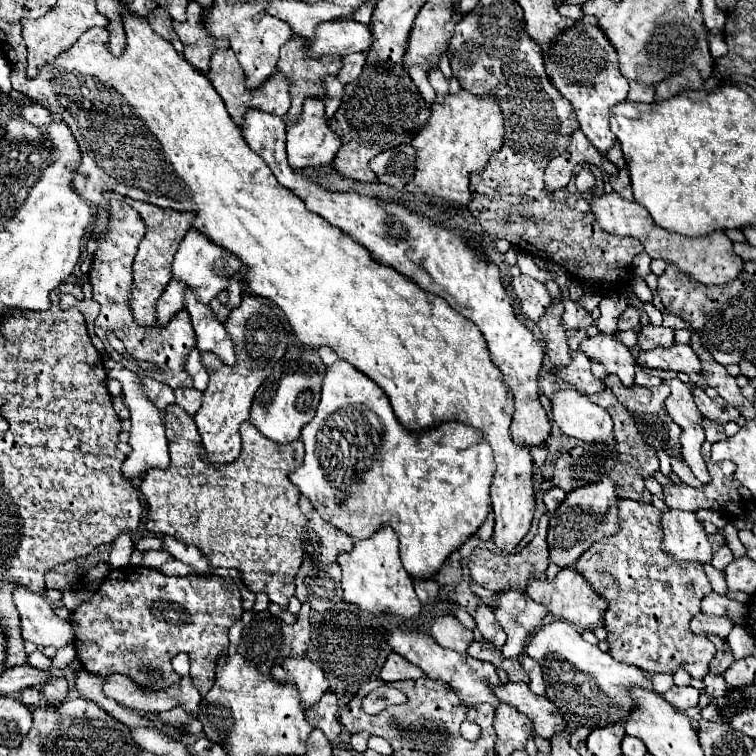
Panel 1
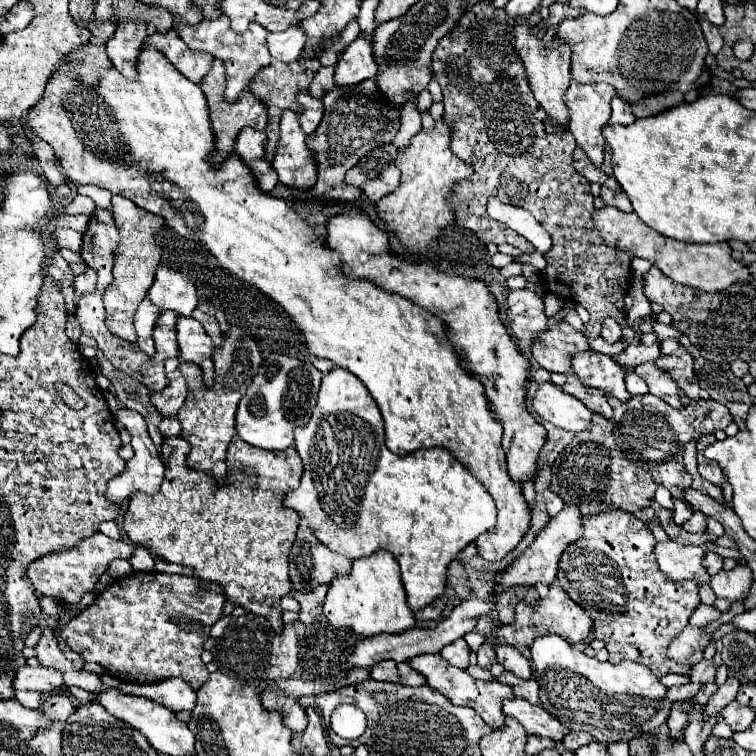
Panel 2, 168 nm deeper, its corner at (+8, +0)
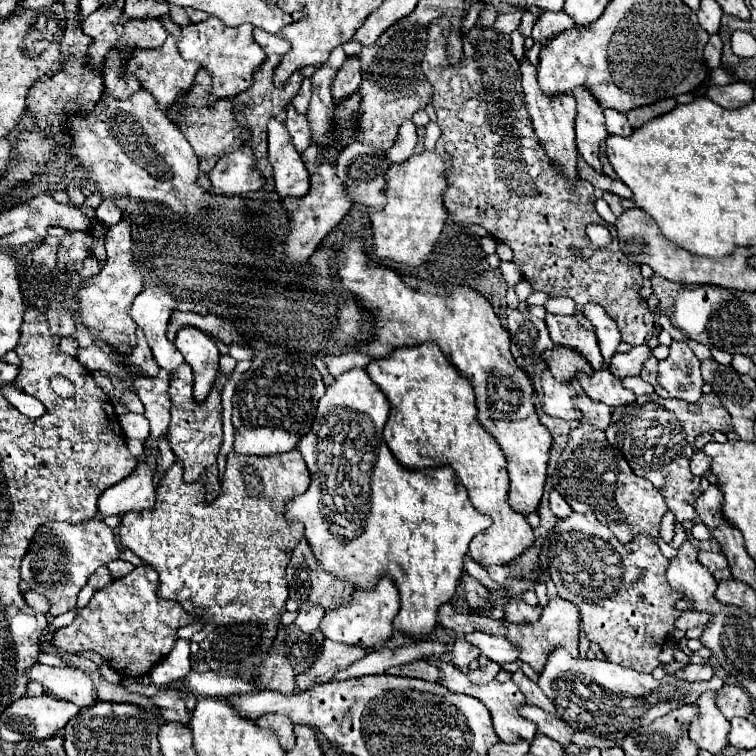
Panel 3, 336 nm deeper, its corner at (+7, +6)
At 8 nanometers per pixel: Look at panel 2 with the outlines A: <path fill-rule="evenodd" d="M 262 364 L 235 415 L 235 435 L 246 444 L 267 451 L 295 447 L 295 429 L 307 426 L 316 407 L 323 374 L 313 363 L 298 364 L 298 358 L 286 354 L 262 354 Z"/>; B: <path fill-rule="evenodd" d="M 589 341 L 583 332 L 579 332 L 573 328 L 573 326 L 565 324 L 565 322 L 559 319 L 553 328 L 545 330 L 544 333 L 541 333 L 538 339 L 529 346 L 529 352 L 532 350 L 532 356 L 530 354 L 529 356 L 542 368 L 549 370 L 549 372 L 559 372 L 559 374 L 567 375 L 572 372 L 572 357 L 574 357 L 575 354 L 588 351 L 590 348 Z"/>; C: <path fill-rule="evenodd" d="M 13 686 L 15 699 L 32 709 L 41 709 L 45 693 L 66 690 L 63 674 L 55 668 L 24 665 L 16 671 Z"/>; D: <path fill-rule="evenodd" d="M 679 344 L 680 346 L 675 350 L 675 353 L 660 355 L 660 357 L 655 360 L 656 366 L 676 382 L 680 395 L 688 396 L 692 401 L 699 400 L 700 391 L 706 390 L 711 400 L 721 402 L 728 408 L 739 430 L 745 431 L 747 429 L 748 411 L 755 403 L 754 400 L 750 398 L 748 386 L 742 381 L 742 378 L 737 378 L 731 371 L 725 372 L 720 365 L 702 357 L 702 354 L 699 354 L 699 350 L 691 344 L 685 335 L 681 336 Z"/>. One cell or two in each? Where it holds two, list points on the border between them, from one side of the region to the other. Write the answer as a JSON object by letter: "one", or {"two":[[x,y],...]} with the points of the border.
{"A":"one","B":"one","C":{"two":[[15,691],[18,689],[37,690],[43,694]]},"D":{"two":[[680,345],[692,357],[695,377],[701,389]]}}

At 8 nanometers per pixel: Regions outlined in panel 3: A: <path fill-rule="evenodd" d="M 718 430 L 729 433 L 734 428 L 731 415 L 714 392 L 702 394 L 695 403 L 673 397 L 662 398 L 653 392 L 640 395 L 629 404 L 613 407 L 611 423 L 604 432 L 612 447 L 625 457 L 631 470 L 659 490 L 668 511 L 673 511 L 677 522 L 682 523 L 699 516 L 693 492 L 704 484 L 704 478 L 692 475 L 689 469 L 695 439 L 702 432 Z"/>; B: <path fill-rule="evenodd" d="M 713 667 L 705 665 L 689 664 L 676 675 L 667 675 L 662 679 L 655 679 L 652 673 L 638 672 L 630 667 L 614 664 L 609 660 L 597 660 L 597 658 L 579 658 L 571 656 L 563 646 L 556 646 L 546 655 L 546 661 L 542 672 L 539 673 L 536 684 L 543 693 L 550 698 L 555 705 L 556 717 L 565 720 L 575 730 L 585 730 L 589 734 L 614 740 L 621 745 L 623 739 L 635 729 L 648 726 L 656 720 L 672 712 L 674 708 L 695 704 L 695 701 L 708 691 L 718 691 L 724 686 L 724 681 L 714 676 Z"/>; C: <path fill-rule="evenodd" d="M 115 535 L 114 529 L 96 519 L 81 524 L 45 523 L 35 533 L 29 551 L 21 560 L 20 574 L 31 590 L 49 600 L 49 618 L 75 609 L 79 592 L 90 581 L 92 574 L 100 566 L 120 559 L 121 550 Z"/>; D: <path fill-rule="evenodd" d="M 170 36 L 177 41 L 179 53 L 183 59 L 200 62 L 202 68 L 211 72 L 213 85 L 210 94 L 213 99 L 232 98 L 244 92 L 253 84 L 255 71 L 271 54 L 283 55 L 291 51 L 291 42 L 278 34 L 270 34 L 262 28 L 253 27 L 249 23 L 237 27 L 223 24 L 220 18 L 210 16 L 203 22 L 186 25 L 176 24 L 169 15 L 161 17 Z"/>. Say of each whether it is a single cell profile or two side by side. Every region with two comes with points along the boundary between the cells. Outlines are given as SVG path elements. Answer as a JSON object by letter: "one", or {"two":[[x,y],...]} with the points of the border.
{"A":"one","B":{"two":[[675,675],[685,681],[700,682],[706,682],[713,677]]},"C":"one","D":{"two":[[254,27],[251,35],[266,56]]}}

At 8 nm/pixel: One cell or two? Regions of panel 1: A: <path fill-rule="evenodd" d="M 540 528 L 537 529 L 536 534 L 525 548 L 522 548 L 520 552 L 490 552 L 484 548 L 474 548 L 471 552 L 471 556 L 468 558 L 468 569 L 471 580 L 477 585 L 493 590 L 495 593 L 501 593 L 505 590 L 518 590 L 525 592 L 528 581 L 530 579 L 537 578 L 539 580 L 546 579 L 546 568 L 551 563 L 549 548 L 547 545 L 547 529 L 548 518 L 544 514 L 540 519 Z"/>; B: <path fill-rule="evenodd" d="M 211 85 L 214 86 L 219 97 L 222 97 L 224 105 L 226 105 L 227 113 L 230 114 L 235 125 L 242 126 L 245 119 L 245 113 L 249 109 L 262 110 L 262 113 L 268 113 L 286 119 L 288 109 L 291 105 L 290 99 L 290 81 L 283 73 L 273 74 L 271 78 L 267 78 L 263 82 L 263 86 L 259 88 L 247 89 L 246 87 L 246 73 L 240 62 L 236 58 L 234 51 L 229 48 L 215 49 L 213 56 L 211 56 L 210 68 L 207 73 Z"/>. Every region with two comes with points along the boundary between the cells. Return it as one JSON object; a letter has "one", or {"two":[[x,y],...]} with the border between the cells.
{"A":"one","B":"one"}

